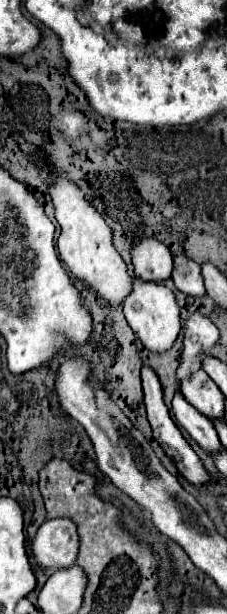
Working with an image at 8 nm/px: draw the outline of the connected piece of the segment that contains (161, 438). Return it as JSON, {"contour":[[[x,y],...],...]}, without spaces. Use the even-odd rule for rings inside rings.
{"contour":[[[143,366],[143,370],[141,370],[141,378],[143,378],[145,406],[147,406],[147,420],[149,420],[149,424],[151,424],[151,428],[153,428],[153,438],[159,442],[159,446],[165,450],[165,454],[175,462],[179,474],[181,474],[187,482],[191,482],[191,484],[197,486],[197,488],[209,484],[209,482],[211,482],[211,474],[205,470],[203,462],[199,460],[199,456],[193,452],[193,448],[189,446],[189,442],[183,438],[183,434],[179,432],[177,424],[173,422],[173,418],[171,418],[171,414],[169,414],[169,410],[167,410],[167,406],[165,406],[165,402],[163,402],[161,384],[159,384],[155,372],[153,372],[151,368]]]}

